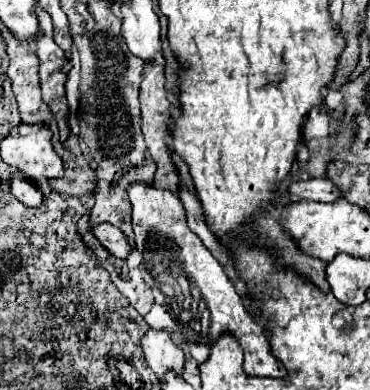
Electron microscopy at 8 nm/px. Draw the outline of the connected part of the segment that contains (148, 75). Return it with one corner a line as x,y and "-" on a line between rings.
156,62
146,64
146,70
142,72
142,82
140,82
140,116
142,116
142,134
144,134
144,142
154,158
154,162
158,164
156,170
156,178
154,184
156,188
166,188
170,192
178,194
178,172
174,168
174,162
170,158
168,146
166,146
166,138
168,138
168,120
170,120
170,110
174,108
174,104
168,100
168,92
164,88
164,68

